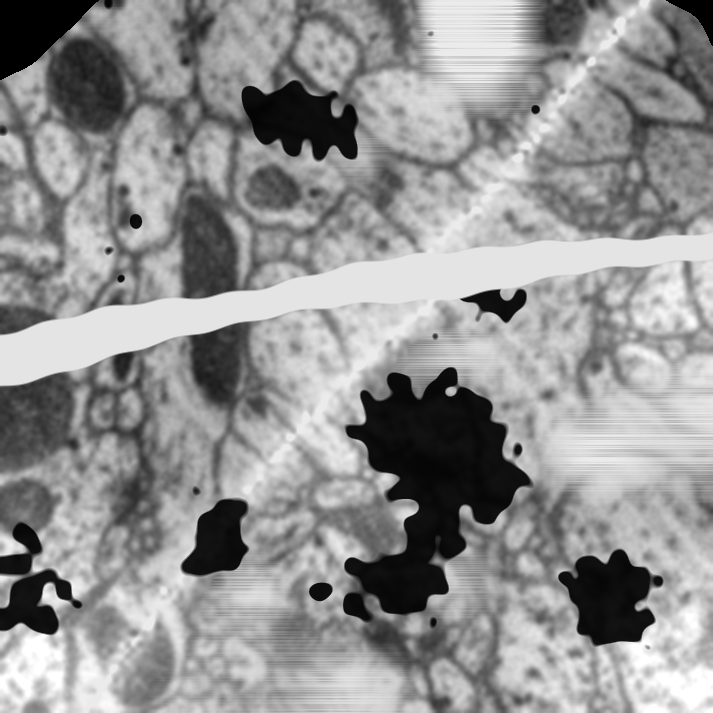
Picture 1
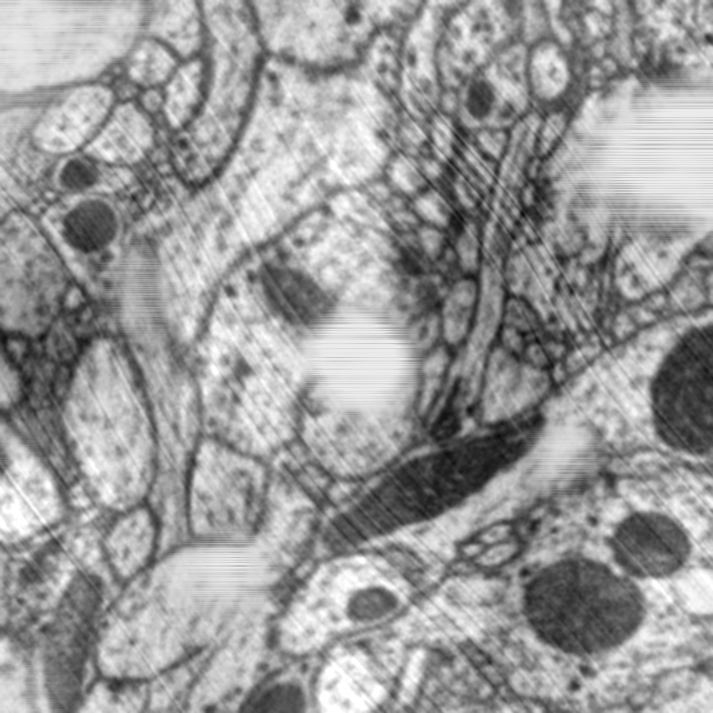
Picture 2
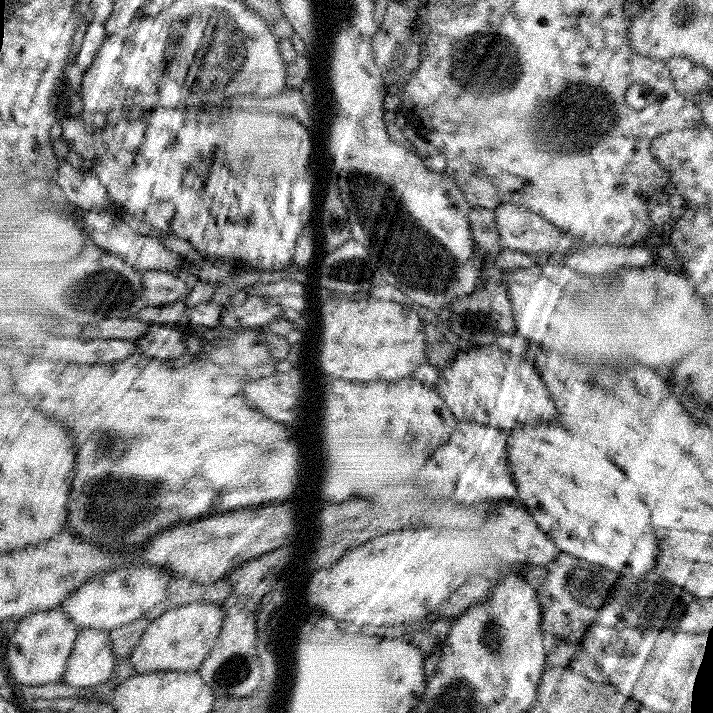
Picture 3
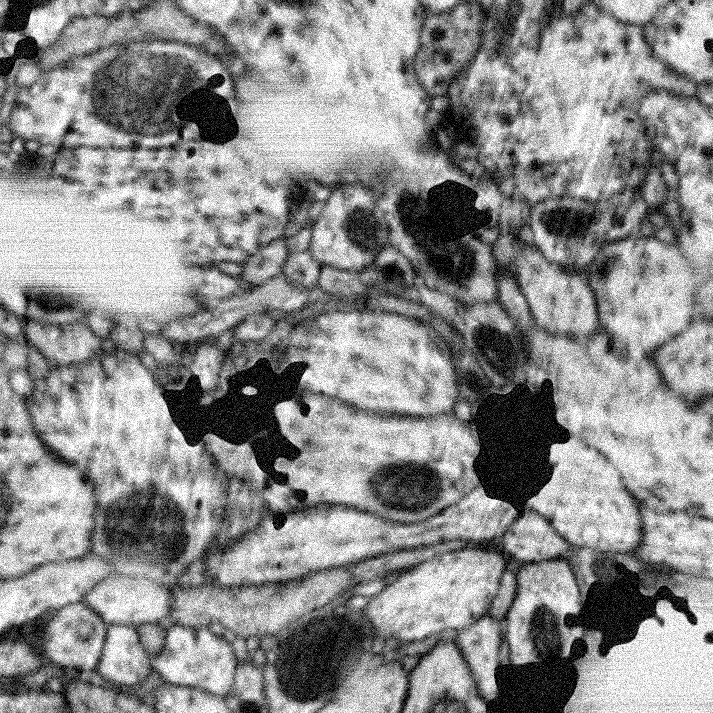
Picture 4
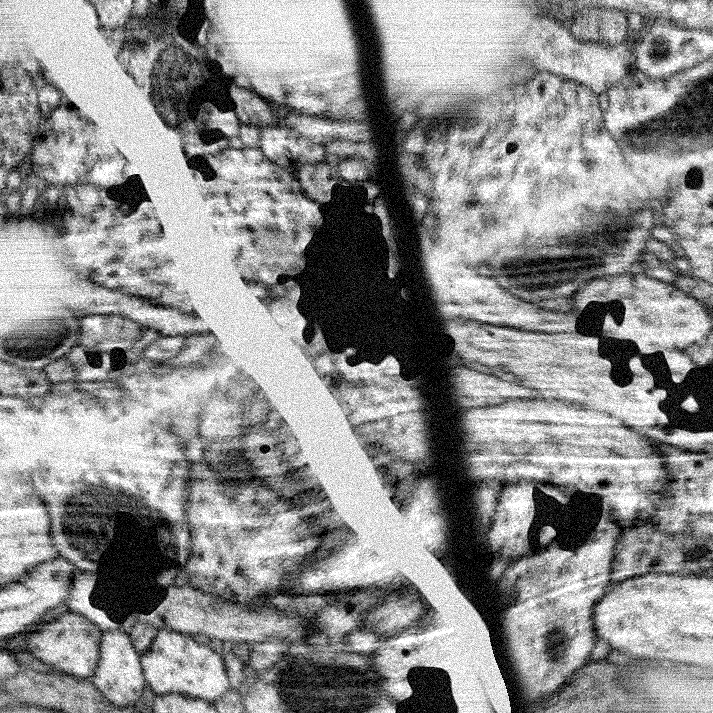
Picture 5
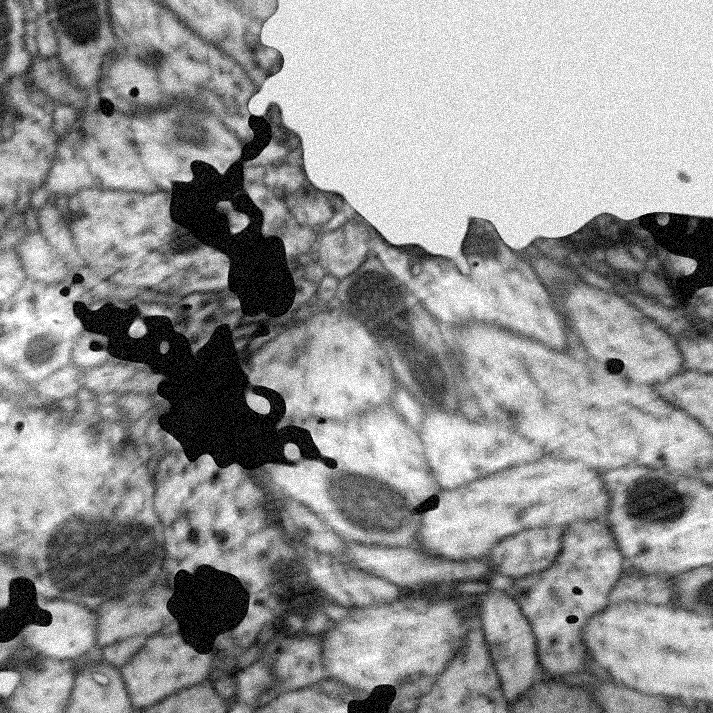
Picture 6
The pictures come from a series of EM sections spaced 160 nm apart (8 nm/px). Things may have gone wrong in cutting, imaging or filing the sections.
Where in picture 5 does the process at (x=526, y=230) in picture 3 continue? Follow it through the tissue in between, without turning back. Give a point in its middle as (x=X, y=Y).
(x=543, y=273)

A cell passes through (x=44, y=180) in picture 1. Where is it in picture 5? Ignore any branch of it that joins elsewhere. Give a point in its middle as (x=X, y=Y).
(x=653, y=311)

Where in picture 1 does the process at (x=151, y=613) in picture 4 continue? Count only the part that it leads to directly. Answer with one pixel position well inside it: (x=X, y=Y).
(x=646, y=368)

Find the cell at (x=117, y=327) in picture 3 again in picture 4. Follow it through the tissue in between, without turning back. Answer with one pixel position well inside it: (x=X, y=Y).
(x=79, y=342)

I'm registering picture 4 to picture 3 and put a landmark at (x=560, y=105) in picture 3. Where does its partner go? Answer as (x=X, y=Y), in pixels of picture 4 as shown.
(x=564, y=62)

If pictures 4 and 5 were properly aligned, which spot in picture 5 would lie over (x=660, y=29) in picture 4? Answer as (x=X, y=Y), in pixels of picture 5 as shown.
(x=620, y=87)

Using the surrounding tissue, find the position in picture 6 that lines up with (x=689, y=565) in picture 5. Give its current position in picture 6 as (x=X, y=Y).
(x=682, y=592)

